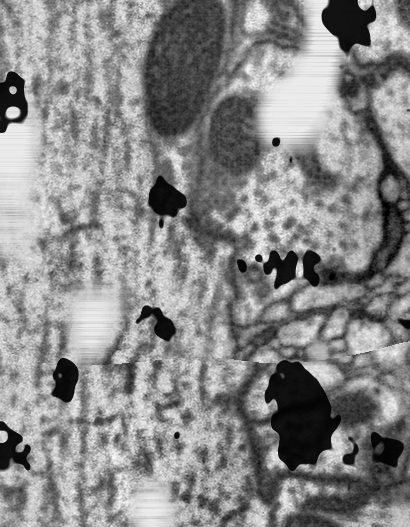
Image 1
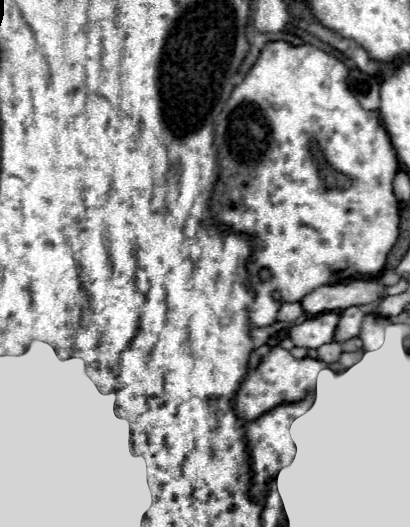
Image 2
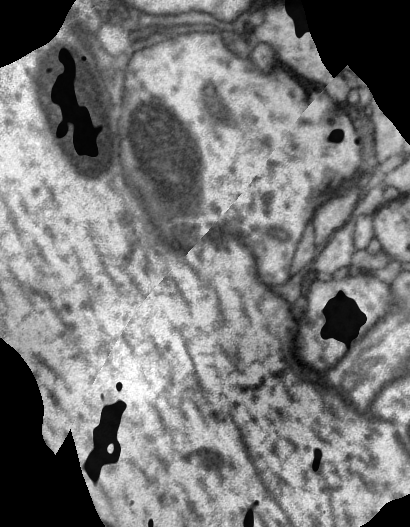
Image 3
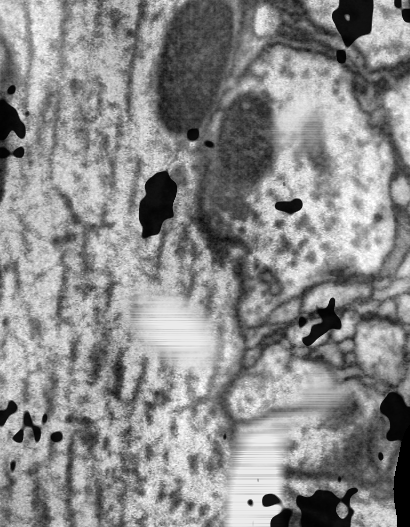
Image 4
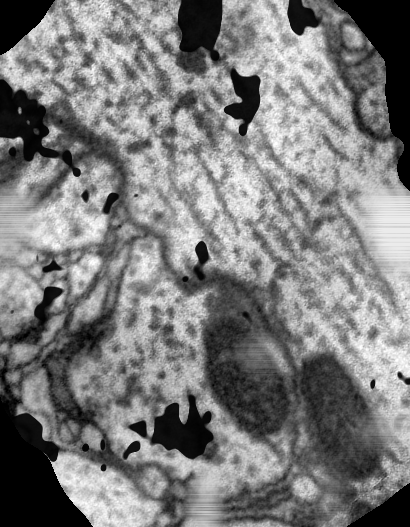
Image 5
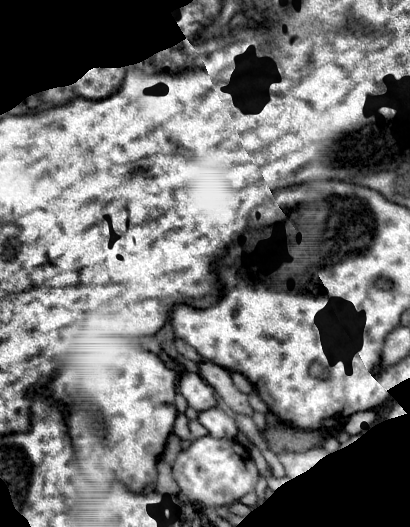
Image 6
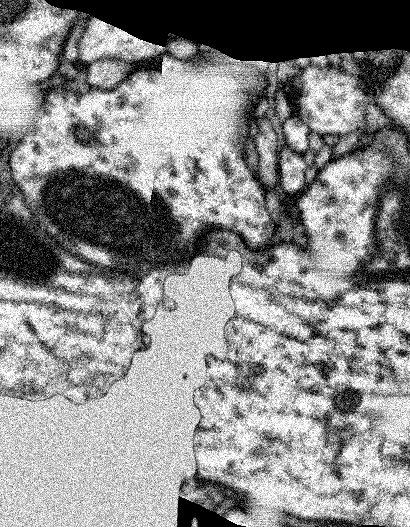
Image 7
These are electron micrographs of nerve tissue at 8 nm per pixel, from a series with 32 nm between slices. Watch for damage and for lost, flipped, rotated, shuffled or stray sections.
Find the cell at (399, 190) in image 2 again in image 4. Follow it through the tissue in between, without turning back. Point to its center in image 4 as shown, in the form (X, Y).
(402, 190)

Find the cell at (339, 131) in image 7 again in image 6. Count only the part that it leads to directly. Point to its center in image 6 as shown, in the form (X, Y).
(216, 473)

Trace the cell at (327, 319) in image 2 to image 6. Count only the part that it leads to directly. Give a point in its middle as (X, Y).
(197, 394)

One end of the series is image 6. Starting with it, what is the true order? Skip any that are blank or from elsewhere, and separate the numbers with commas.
6, 7, 5, 3, 4, 1, 2

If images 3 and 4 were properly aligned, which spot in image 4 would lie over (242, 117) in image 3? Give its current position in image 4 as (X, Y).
(328, 159)

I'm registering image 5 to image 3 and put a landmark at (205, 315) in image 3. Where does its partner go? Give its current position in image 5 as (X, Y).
(208, 203)

